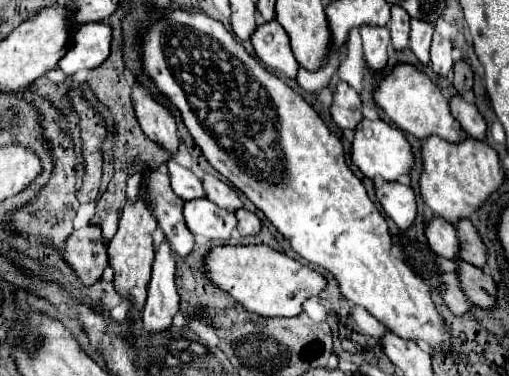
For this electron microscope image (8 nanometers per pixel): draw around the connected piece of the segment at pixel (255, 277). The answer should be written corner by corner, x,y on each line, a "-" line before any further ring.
265,244
213,248
205,260
205,266
211,282
215,282
249,312
267,318
301,314
303,302
311,296
319,296
327,286
327,278
323,274

